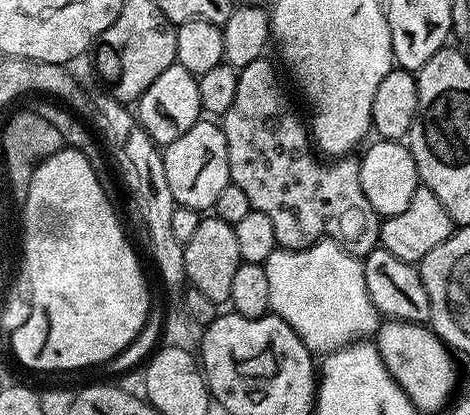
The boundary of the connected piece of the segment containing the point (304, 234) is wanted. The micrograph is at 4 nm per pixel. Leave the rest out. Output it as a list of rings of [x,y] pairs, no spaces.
[[[267,58],[249,62],[249,66],[238,69],[238,74],[237,95],[227,113],[221,117],[225,142],[229,146],[229,174],[231,183],[245,193],[245,198],[249,198],[252,209],[266,214],[269,222],[273,222],[276,245],[289,250],[301,250],[326,238],[336,240],[349,254],[360,258],[380,247],[381,217],[373,210],[373,206],[369,206],[365,190],[361,190],[358,159],[350,155],[324,162],[316,155],[309,139],[308,125],[304,121],[302,124],[291,113],[291,104],[279,85],[279,76]]]

